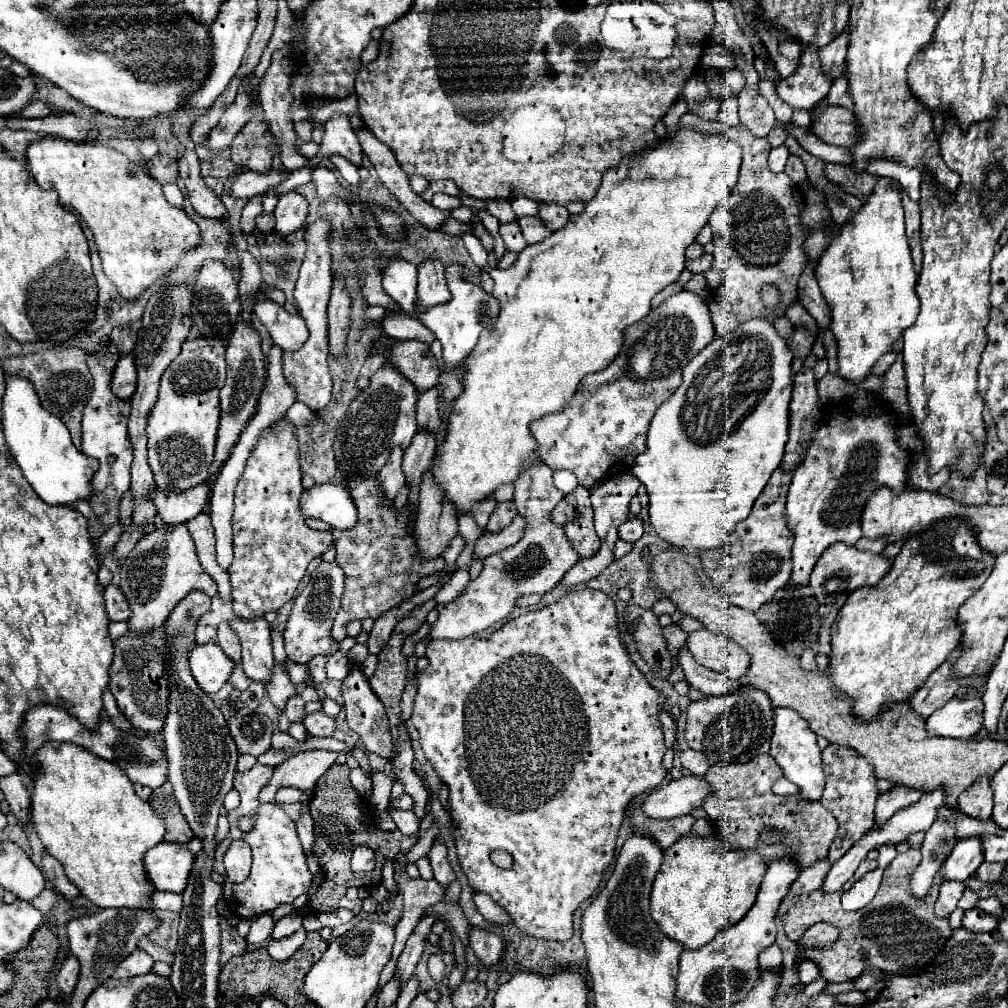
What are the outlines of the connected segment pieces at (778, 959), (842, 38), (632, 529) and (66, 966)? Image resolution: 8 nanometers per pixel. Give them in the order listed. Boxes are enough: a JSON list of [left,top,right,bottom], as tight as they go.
[[759,945,783,969],[819,31,847,81],[619,517,643,543],[57,955,79,997]]

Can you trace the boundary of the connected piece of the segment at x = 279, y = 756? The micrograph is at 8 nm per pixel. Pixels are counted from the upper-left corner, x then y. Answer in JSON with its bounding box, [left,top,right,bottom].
[257,749,289,767]

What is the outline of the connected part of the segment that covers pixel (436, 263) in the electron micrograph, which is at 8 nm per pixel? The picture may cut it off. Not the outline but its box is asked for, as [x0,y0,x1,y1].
[415,259,449,311]

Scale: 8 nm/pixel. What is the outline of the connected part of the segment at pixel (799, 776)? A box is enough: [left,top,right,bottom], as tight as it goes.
[771,707,825,799]

